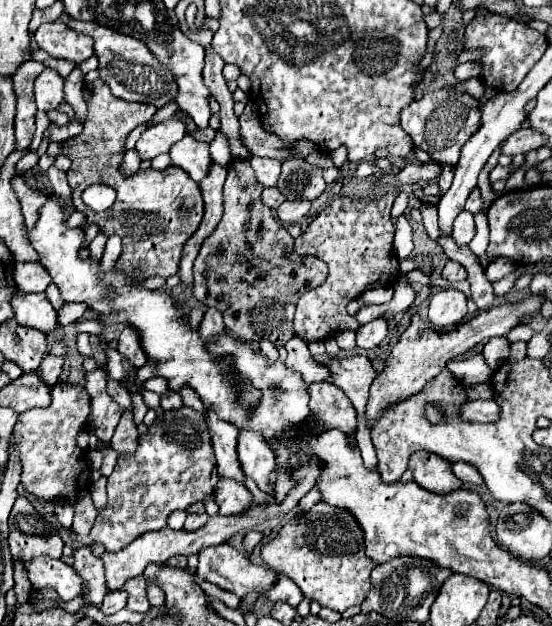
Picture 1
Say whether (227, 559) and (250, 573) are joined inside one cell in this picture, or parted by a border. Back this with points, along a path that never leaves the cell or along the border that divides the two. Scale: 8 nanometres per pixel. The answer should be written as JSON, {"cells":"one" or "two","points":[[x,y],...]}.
{"cells":"one","points":[[234,576]]}

